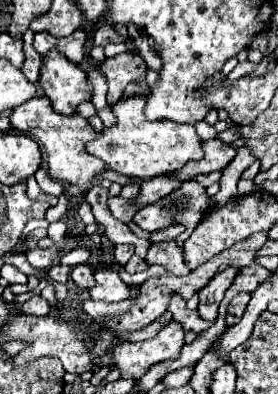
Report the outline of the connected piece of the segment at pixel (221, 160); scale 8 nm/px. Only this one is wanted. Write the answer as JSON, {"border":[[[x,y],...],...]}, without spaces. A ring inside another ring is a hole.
{"border":[[[218,138],[206,140],[202,142],[202,146],[204,146],[204,158],[198,162],[188,162],[188,166],[184,166],[184,170],[178,170],[174,176],[188,180],[188,178],[196,178],[198,174],[210,174],[214,170],[226,168],[236,156],[236,148],[230,144],[224,144]]]}

